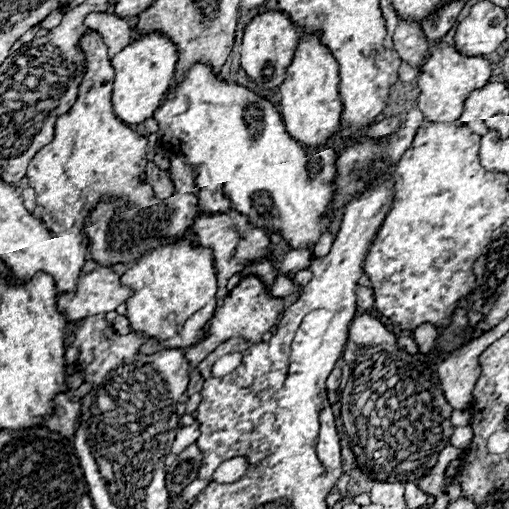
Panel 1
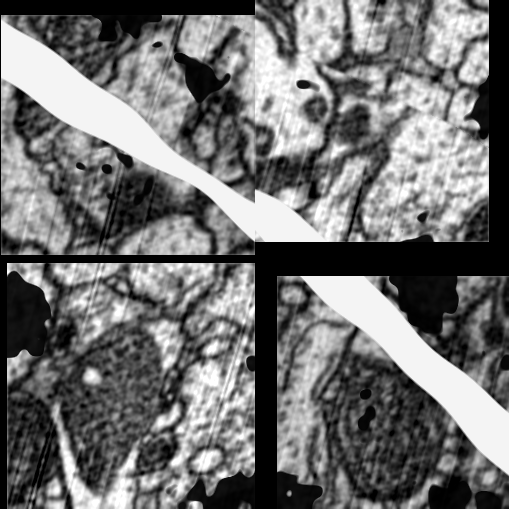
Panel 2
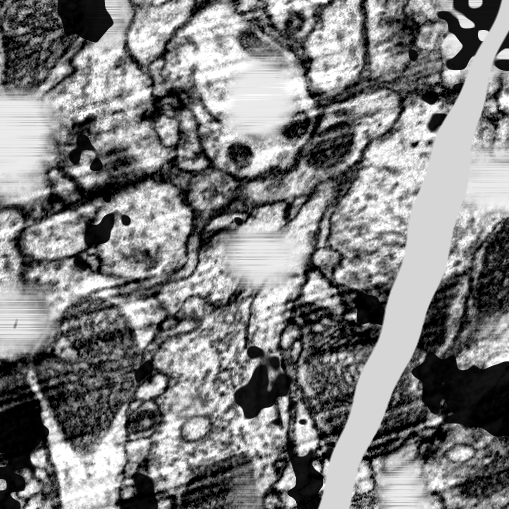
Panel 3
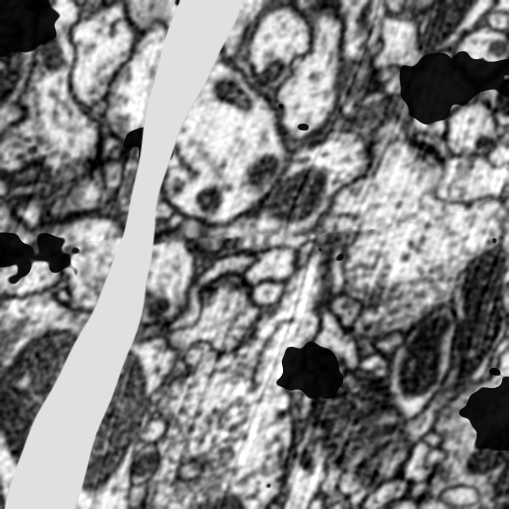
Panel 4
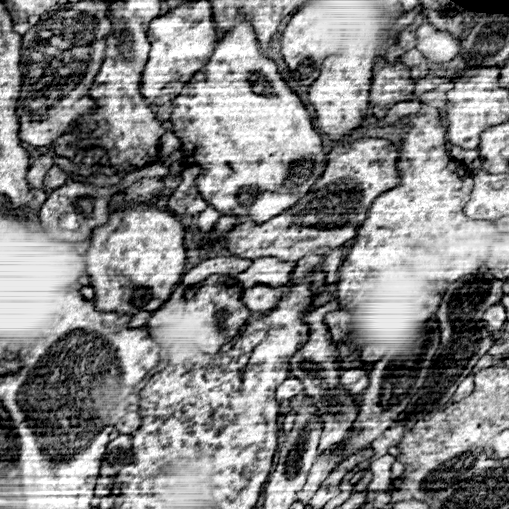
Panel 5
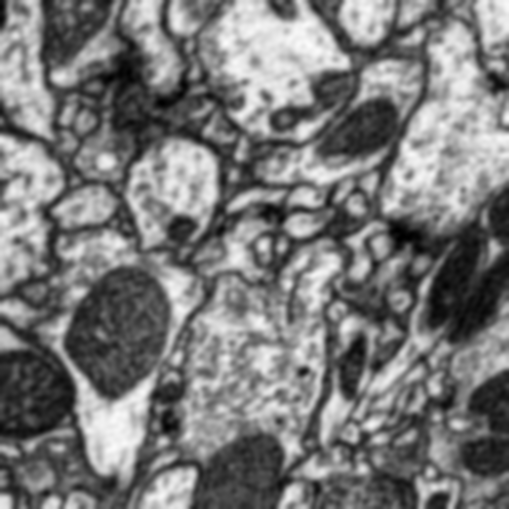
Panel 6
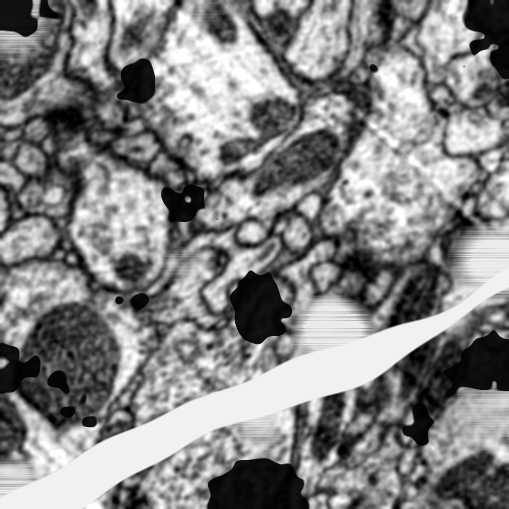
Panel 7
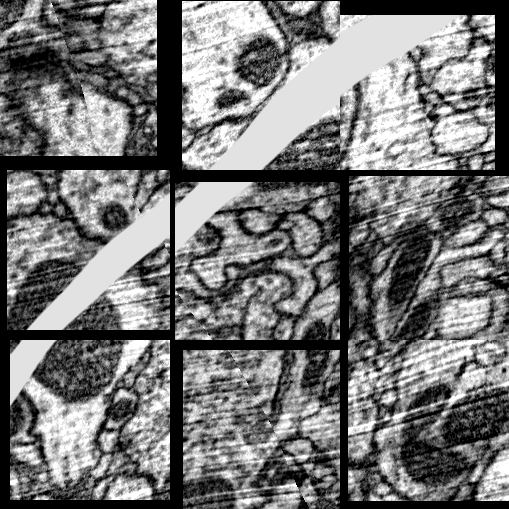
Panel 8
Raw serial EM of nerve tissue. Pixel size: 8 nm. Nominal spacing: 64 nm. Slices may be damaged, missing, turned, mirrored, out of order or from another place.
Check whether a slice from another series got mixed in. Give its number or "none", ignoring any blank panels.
none

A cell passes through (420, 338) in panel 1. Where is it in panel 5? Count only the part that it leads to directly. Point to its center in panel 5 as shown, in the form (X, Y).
(371, 352)

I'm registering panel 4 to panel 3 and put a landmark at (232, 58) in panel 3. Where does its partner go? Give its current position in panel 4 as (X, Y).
(211, 108)

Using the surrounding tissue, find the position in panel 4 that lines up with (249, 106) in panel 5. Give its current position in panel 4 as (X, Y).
(214, 110)

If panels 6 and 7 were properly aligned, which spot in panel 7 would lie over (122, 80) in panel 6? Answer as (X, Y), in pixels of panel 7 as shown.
(69, 117)

